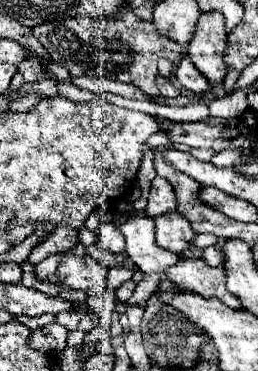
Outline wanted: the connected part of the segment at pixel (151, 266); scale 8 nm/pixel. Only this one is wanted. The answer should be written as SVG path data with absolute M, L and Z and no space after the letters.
M133 217L123 223L121 233L127 241L127 255L145 275L157 275L161 289L175 289L167 277L167 269L179 261L179 255L161 249L155 241L155 221L151 217Z

